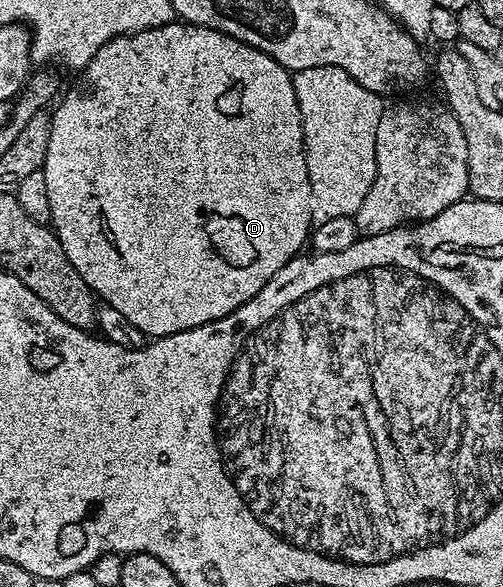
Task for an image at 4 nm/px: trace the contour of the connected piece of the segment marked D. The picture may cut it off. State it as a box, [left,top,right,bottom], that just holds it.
[41,21,313,337]

